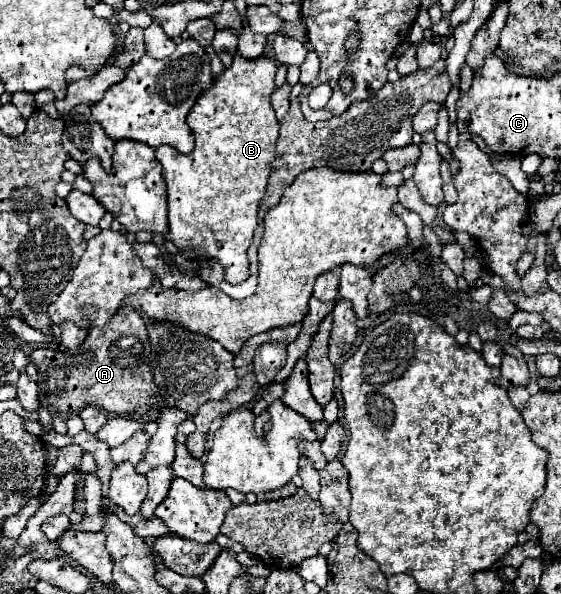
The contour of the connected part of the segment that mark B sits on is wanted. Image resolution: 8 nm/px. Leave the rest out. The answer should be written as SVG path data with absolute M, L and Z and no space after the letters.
M238 51L230 67L226 67L210 89L200 95L188 113L188 125L196 137L196 147L190 155L184 155L168 145L156 149L156 159L162 165L162 175L168 191L168 239L178 249L194 249L198 255L210 255L224 267L224 279L232 285L242 283L250 277L250 263L246 251L252 243L254 229L258 227L258 205L264 197L266 183L272 171L272 161L276 157L276 139L278 139L278 119L270 103L272 93L276 91L274 83L276 63L268 57L244 59Z

